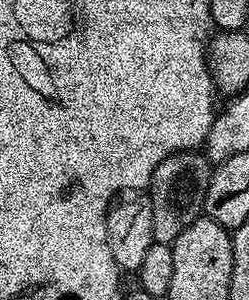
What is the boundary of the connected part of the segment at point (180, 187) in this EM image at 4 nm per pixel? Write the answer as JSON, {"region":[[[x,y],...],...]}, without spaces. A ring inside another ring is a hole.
{"region":[[[198,150],[177,152],[156,166],[148,189],[152,202],[152,234],[156,244],[173,245],[174,239],[203,215],[211,171],[210,161]]]}

